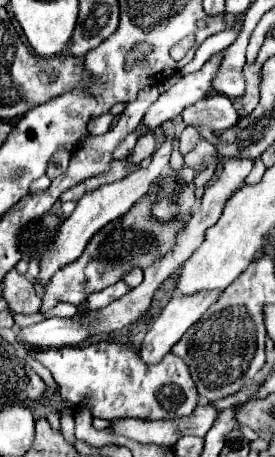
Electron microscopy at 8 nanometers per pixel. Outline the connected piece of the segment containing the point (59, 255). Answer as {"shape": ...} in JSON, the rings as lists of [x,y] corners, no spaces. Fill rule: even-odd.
{"shape":[[[176,134],[168,136],[166,142],[156,150],[156,154],[152,156],[152,162],[148,168],[144,170],[138,170],[138,172],[132,172],[128,178],[120,180],[120,182],[112,182],[112,184],[106,184],[106,186],[100,186],[98,190],[86,194],[82,200],[78,200],[76,204],[76,210],[72,212],[72,216],[68,216],[64,222],[60,222],[58,226],[58,232],[54,236],[54,240],[48,244],[48,248],[44,250],[44,254],[40,256],[40,274],[38,274],[38,280],[36,280],[36,290],[42,294],[50,276],[54,276],[54,272],[58,272],[60,268],[64,268],[66,264],[74,262],[84,246],[88,244],[88,240],[92,238],[92,234],[96,234],[96,230],[104,228],[104,224],[116,220],[118,216],[124,216],[138,198],[142,198],[152,182],[162,174],[162,170],[168,166],[168,160],[170,160],[170,154],[172,154],[172,142],[176,140]]]}

